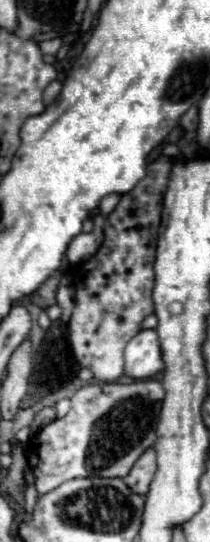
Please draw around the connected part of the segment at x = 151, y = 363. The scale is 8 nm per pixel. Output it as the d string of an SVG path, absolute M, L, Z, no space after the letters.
M154 329L140 331L124 351L126 375L134 379L150 379L164 369L160 341Z

